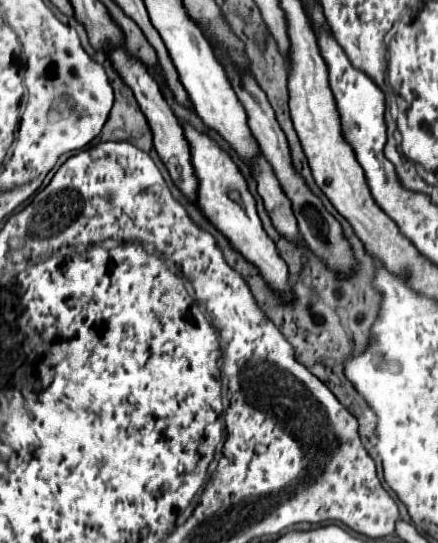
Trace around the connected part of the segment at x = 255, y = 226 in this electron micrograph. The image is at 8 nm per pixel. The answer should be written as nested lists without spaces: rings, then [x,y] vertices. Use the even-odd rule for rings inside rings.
[[[183,123],[183,133],[185,133],[185,139],[191,147],[191,163],[193,163],[193,169],[195,169],[195,177],[199,181],[197,207],[231,241],[231,245],[245,259],[249,259],[251,263],[255,263],[259,267],[261,275],[267,279],[267,283],[271,283],[273,291],[281,293],[281,297],[289,301],[291,299],[291,295],[289,295],[291,289],[287,285],[287,265],[279,257],[279,253],[275,249],[275,243],[267,237],[267,233],[261,227],[261,219],[257,215],[257,205],[255,205],[253,195],[247,189],[247,181],[245,181],[243,173],[239,171],[239,167],[235,165],[231,155],[227,151],[223,151],[215,139],[211,139],[203,131],[197,131],[189,123]],[[229,187],[235,187],[241,193],[241,199],[243,199],[241,205],[229,199],[229,195],[227,195]]]

